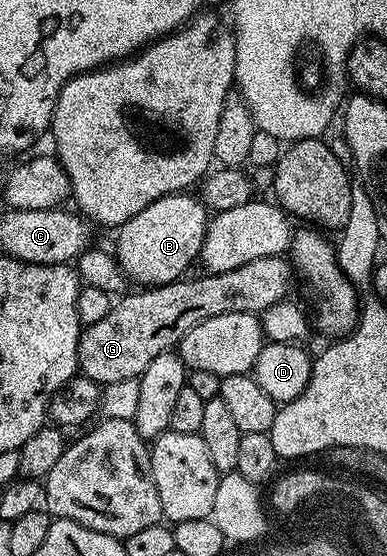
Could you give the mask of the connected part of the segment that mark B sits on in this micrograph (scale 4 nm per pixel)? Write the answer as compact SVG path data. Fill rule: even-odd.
M174 192L171 196L157 198L141 214L133 214L129 222L120 224L119 237L115 240L113 255L123 267L128 281L139 286L159 288L180 279L183 272L199 259L199 251L205 240L209 210L193 194Z

